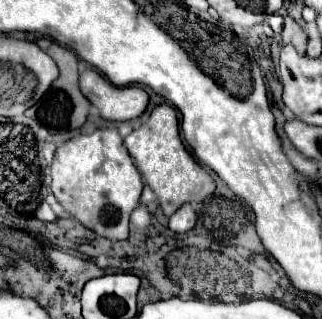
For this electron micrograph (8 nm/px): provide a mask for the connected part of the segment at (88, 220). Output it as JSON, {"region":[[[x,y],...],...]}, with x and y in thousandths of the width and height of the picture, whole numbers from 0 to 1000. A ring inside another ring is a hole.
{"region":[[[298,404],[280,423],[242,423],[242,429],[224,429],[217,442],[205,442],[168,486],[155,549],[161,549],[168,618],[267,718],[280,718],[342,755],[398,743],[398,687],[435,630],[435,605],[441,605],[447,580],[441,580],[441,555],[435,555],[429,530],[416,524],[404,486],[379,448],[379,429],[366,423],[360,404]]]}

